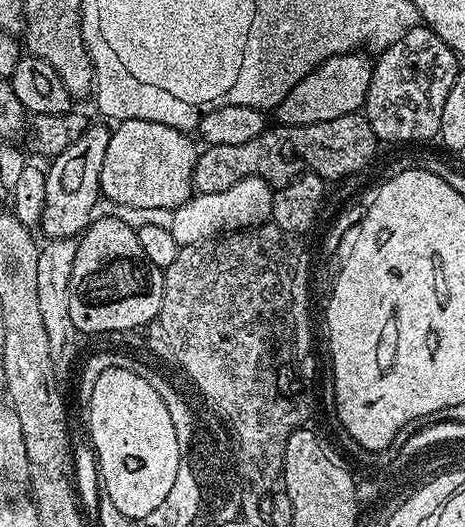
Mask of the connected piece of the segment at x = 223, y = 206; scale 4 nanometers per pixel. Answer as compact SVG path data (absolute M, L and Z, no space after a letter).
M249 177L236 187L228 187L228 191L215 193L198 193L190 200L174 210L172 215L172 239L176 239L178 246L195 245L213 237L220 237L223 233L234 233L238 229L251 229L253 225L265 225L271 220L272 199L275 190L268 182L259 177Z

